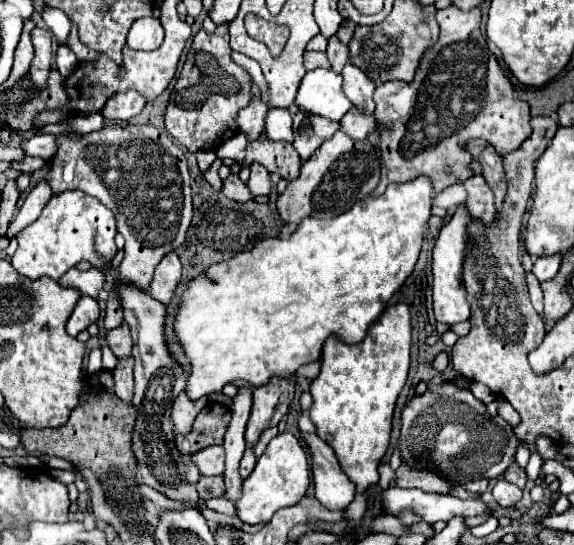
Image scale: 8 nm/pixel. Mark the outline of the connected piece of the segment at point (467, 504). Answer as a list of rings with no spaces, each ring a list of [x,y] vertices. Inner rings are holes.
[[[391,486],[389,490],[381,494],[381,498],[383,498],[383,508],[387,512],[413,510],[429,524],[437,521],[448,522],[455,516],[477,516],[477,514],[491,516],[493,514],[493,508],[489,508],[477,496],[461,500],[449,494],[431,494],[431,492],[423,492],[415,488]]]

